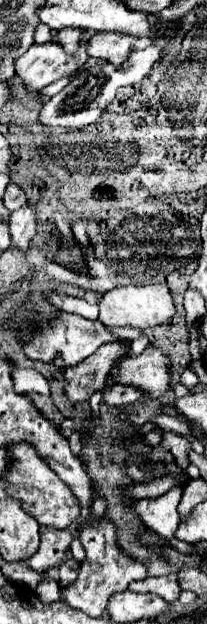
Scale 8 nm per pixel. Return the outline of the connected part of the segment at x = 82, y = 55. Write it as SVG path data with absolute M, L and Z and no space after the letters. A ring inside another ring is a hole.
M82 31L76 53L66 53L66 49L54 39L46 43L34 43L22 57L16 59L16 75L22 77L30 89L40 91L46 85L82 67L88 61L88 43L88 31Z

